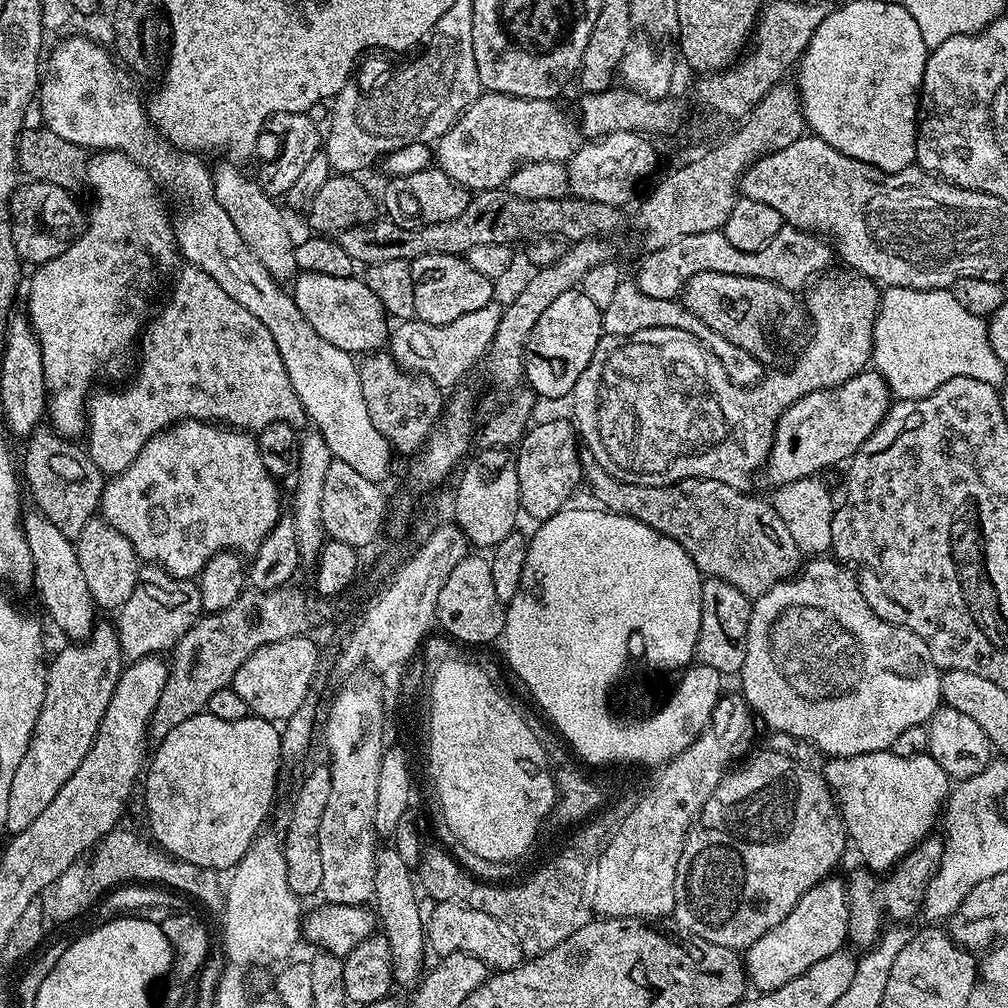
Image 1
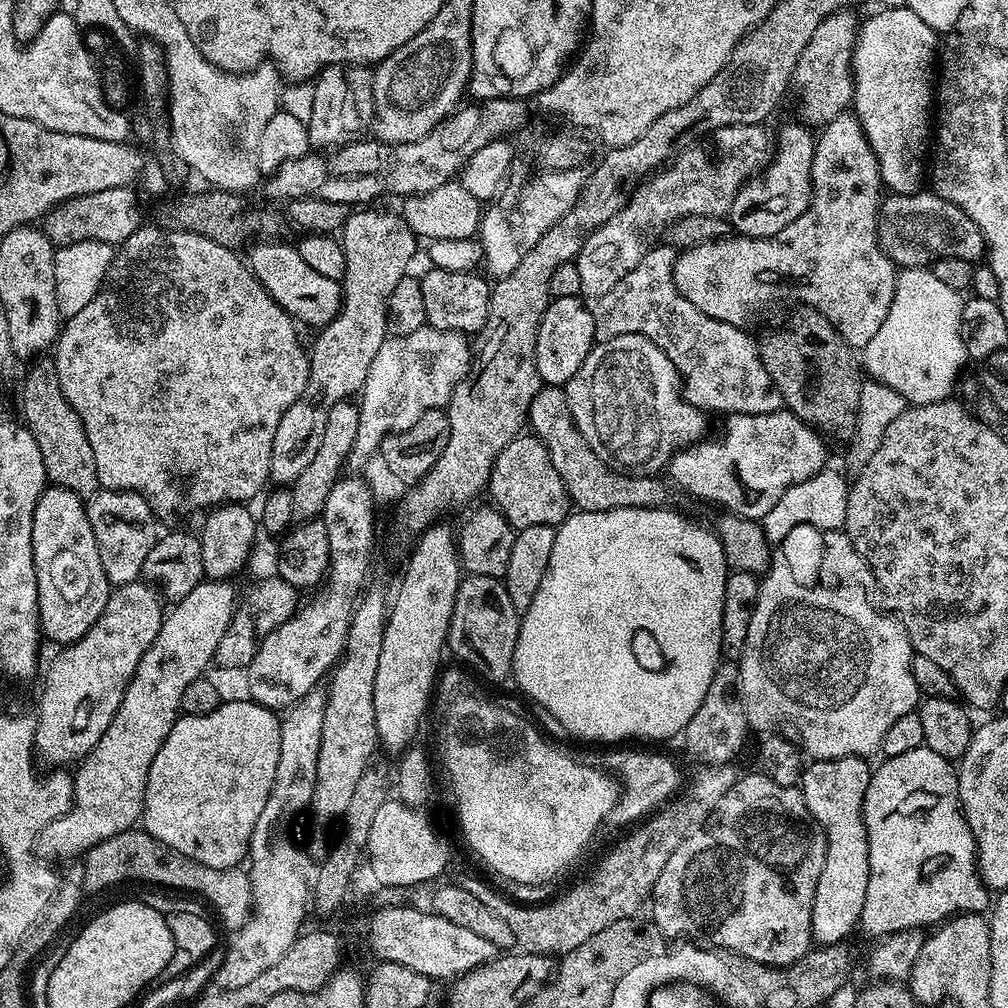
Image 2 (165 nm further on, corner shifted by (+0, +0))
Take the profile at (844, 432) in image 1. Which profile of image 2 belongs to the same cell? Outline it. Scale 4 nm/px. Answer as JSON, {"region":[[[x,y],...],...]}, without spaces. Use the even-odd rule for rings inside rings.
{"region":[[[790,411],[729,415],[725,420],[724,436],[717,440],[701,438],[680,449],[666,469],[673,485],[721,504],[725,513],[763,521],[791,484],[810,478],[829,463],[825,437]]]}

